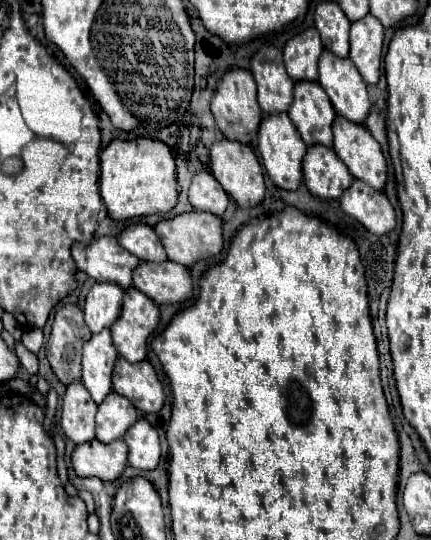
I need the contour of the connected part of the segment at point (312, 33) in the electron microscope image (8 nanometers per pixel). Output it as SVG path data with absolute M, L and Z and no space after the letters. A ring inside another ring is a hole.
M316 28L292 36L284 46L286 72L294 80L318 80L318 56L322 42Z

